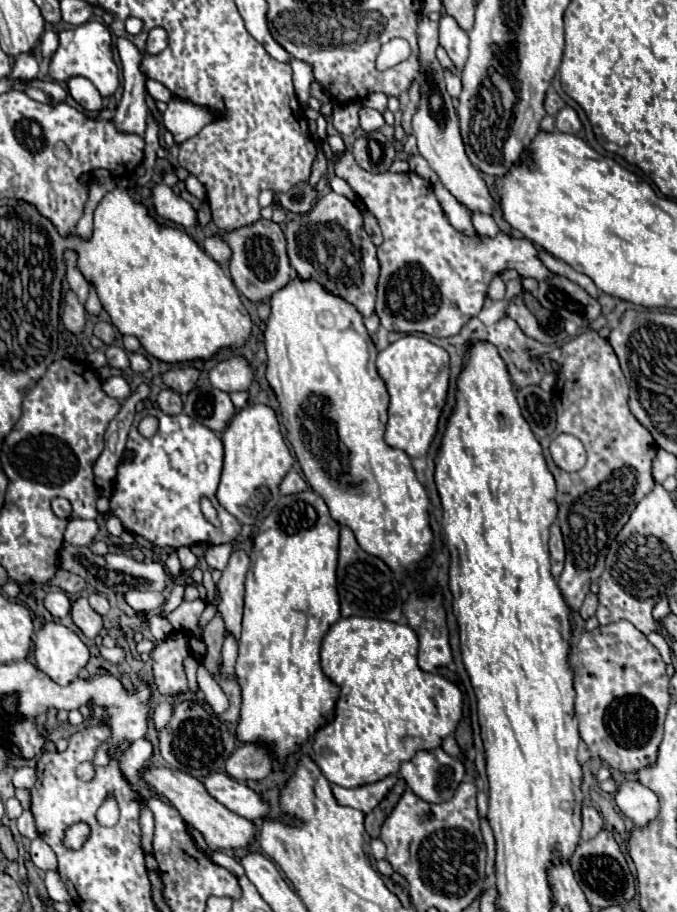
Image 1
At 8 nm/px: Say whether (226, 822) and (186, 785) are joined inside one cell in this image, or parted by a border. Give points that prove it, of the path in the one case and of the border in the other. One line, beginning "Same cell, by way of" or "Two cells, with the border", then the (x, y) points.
Same cell, by way of (223, 824)

